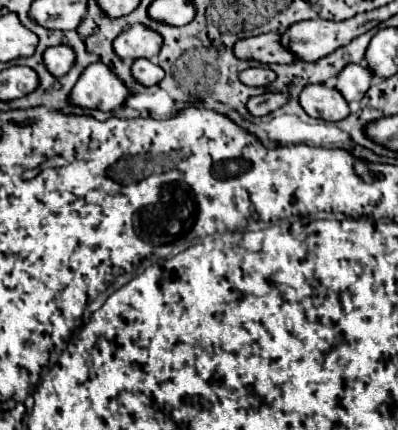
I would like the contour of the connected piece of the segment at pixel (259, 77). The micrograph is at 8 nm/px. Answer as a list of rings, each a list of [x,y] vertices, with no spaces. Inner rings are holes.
[[[256,66],[240,72],[240,82],[246,86],[268,86],[276,80],[276,74],[268,66]]]

